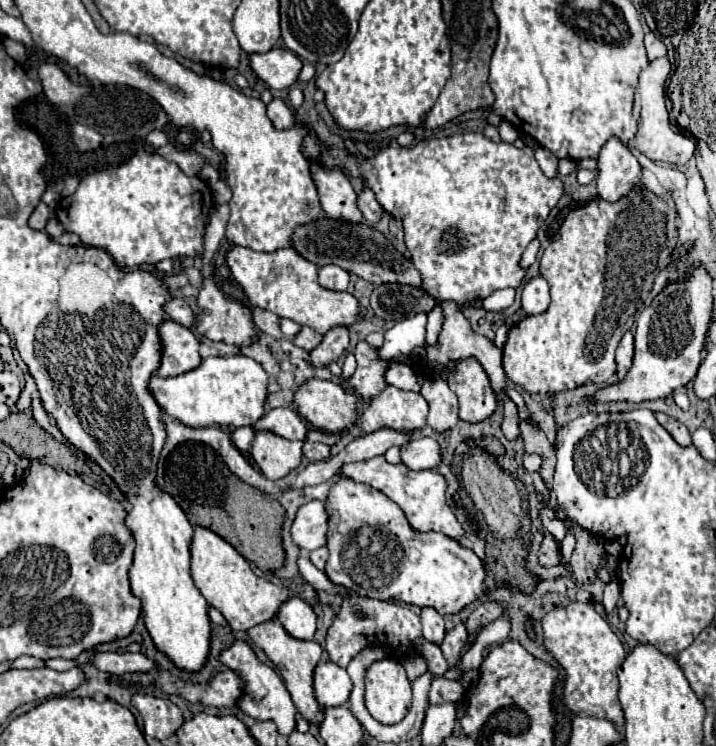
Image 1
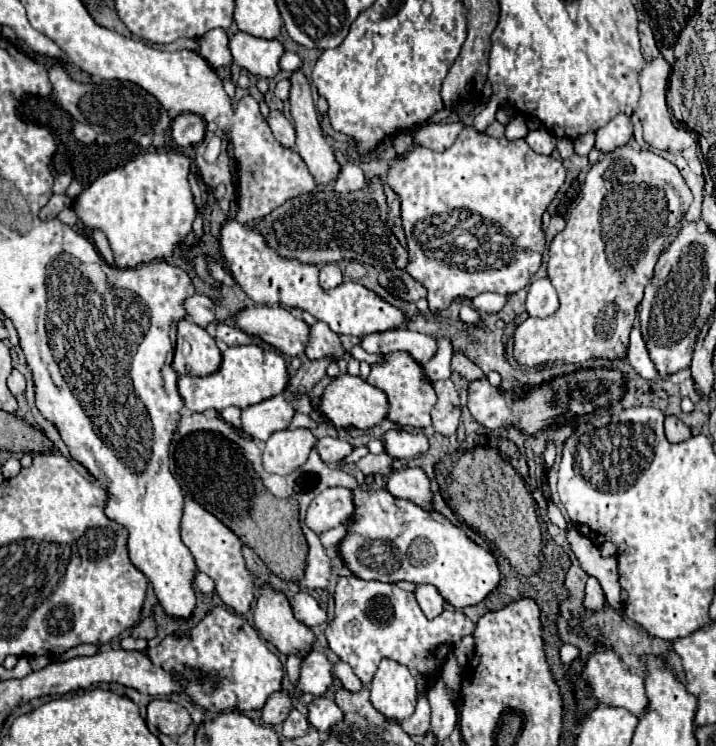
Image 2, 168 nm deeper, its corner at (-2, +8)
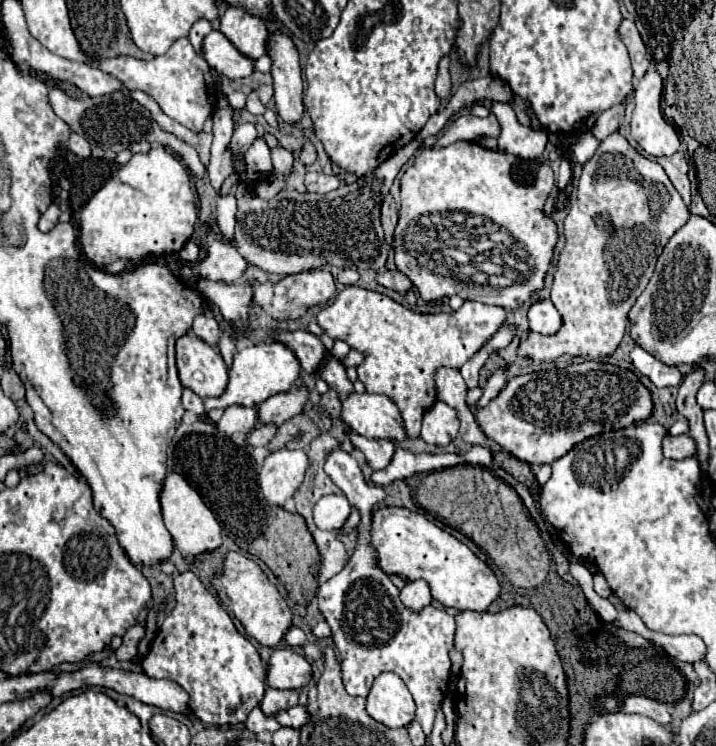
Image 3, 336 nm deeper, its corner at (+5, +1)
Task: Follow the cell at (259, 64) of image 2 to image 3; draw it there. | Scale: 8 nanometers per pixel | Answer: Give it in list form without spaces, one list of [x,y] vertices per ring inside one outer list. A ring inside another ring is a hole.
[[[211,31],[203,39],[201,47],[201,57],[221,75],[227,75],[229,79],[237,77],[247,77],[253,73],[253,61],[241,55],[233,43],[221,33],[221,31]]]

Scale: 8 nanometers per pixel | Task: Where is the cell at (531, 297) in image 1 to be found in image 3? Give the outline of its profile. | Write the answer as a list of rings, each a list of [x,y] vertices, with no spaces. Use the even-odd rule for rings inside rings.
[[[545,299],[541,303],[531,305],[529,309],[529,325],[531,331],[541,335],[553,335],[561,327],[561,315],[551,303],[551,299]]]

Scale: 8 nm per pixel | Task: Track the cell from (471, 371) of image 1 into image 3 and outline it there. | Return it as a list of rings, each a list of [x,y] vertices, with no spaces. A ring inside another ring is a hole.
[[[585,361],[579,365],[569,365],[565,369],[539,371],[509,379],[499,397],[493,399],[485,409],[477,411],[475,417],[483,433],[495,443],[499,443],[507,453],[515,455],[519,461],[527,461],[529,465],[543,465],[561,459],[567,451],[571,451],[573,445],[589,437],[609,433],[619,427],[625,429],[639,421],[647,421],[649,413],[653,413],[651,391],[639,381],[633,371],[621,369],[611,363]]]

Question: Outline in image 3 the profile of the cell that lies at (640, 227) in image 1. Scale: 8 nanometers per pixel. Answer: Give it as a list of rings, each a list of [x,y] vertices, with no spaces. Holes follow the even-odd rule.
[[[619,131],[605,137],[595,155],[583,165],[577,189],[579,199],[565,219],[565,247],[559,255],[551,287],[551,301],[563,317],[563,327],[553,337],[531,333],[525,341],[521,341],[519,355],[531,357],[533,361],[551,361],[559,355],[589,359],[611,355],[623,339],[629,309],[649,283],[657,257],[673,233],[683,227],[691,215],[663,167],[643,157]]]

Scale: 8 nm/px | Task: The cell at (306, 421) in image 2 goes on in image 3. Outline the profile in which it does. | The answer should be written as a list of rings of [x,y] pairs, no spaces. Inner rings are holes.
[[[255,425],[255,429],[247,433],[245,443],[249,447],[263,447],[263,445],[267,445],[273,439],[275,431],[277,431],[275,425]]]

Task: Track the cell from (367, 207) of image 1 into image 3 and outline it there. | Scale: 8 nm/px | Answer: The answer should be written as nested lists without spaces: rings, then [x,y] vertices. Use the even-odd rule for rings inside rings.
[[[311,171],[305,175],[305,187],[307,187],[307,191],[315,191],[315,193],[329,193],[339,187],[339,179],[335,175]]]

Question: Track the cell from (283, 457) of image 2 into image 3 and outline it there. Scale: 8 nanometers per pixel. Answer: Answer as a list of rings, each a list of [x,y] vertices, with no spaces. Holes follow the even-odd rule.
[[[279,449],[267,455],[259,473],[259,487],[269,505],[283,507],[285,501],[297,493],[307,465],[303,449]]]

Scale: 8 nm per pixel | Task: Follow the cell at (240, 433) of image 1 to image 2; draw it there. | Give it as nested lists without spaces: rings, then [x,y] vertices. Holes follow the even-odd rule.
[[[234,406],[224,408],[224,410],[220,412],[220,416],[222,416],[228,424],[232,424],[234,428],[240,428],[240,426],[242,426],[242,422],[240,422],[240,414],[242,414],[242,410],[240,410],[240,408],[234,408]]]

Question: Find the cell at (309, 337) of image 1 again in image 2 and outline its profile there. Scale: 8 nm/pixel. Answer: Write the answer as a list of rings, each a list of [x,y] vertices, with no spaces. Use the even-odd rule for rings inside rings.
[[[316,322],[314,326],[310,326],[310,334],[308,334],[308,346],[306,346],[306,356],[316,360],[322,356],[334,356],[334,358],[342,358],[344,350],[340,346],[338,334],[332,332],[328,328],[328,324],[324,322]]]

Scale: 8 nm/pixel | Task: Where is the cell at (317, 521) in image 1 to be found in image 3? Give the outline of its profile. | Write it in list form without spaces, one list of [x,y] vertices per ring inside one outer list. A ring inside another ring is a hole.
[[[327,495],[317,501],[313,517],[319,529],[337,531],[345,525],[349,513],[351,513],[351,505],[345,495]]]

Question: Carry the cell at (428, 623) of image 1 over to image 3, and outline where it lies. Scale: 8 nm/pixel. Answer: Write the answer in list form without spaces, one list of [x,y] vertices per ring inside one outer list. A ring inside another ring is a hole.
[[[423,579],[417,581],[407,581],[405,587],[401,589],[401,601],[407,609],[411,611],[421,611],[425,605],[431,603],[431,593],[429,585]]]

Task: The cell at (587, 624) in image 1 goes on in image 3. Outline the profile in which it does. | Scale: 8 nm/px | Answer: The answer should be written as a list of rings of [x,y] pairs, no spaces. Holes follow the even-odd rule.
[[[629,695],[623,701],[623,711],[625,713],[637,713],[637,715],[645,715],[655,719],[661,725],[669,725],[671,723],[671,715],[667,713],[667,705],[659,703],[655,699],[649,697],[641,697],[641,695]]]

